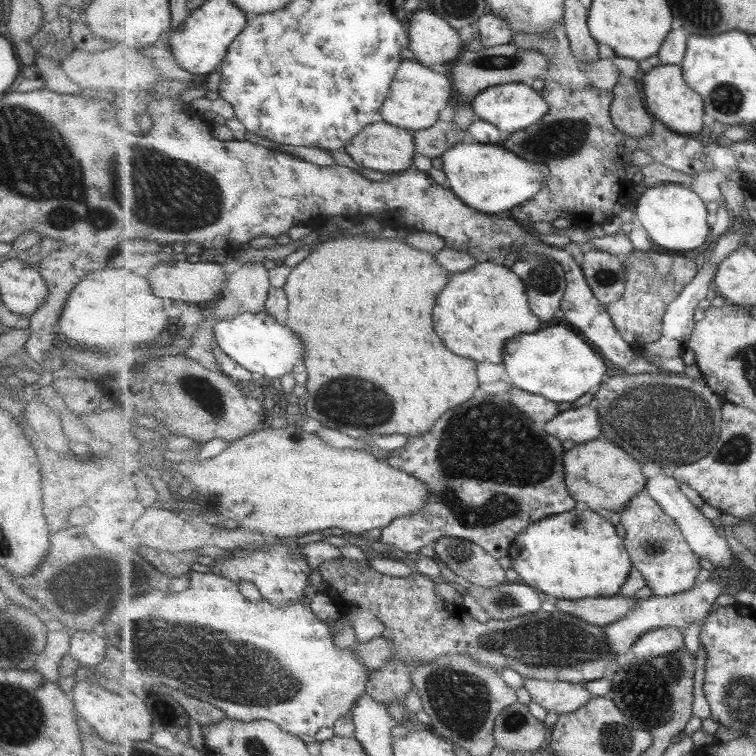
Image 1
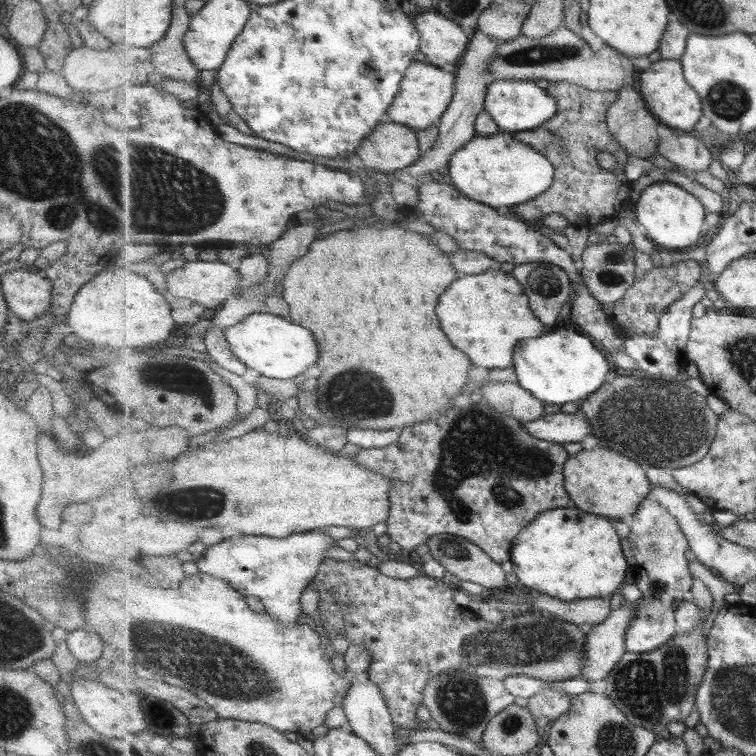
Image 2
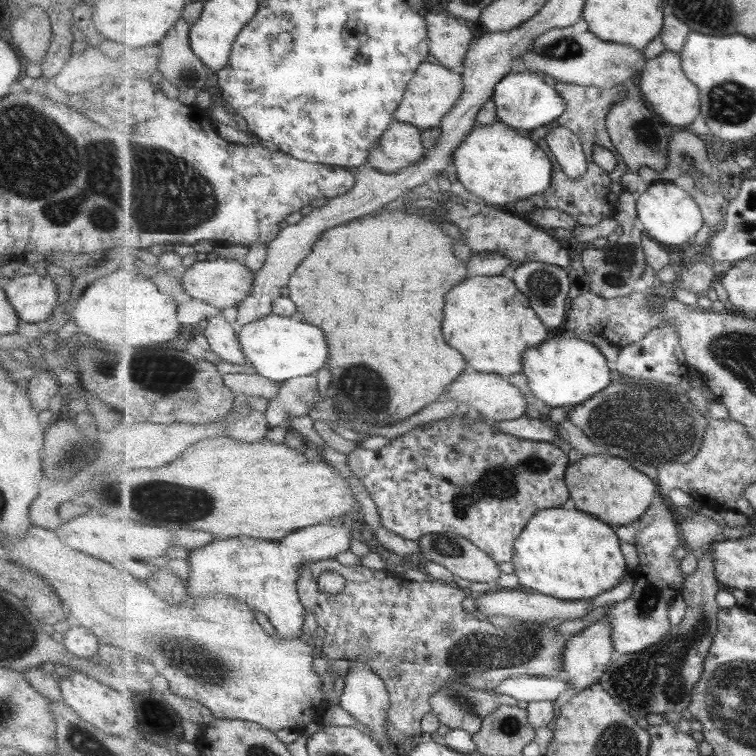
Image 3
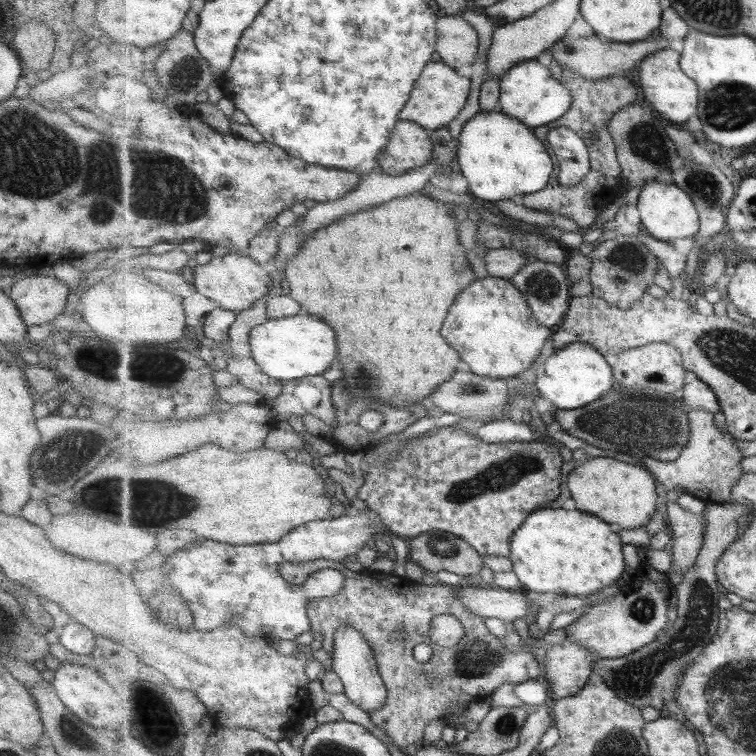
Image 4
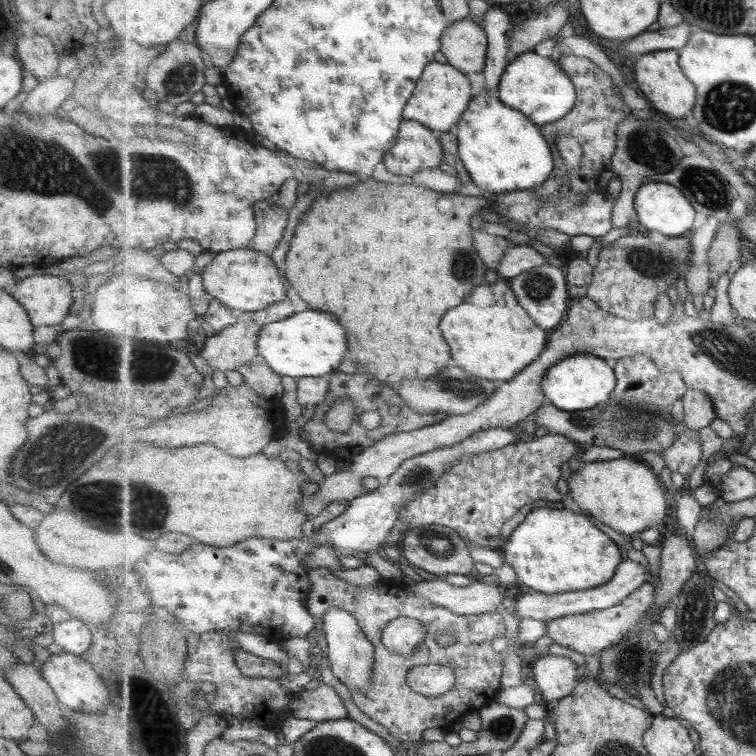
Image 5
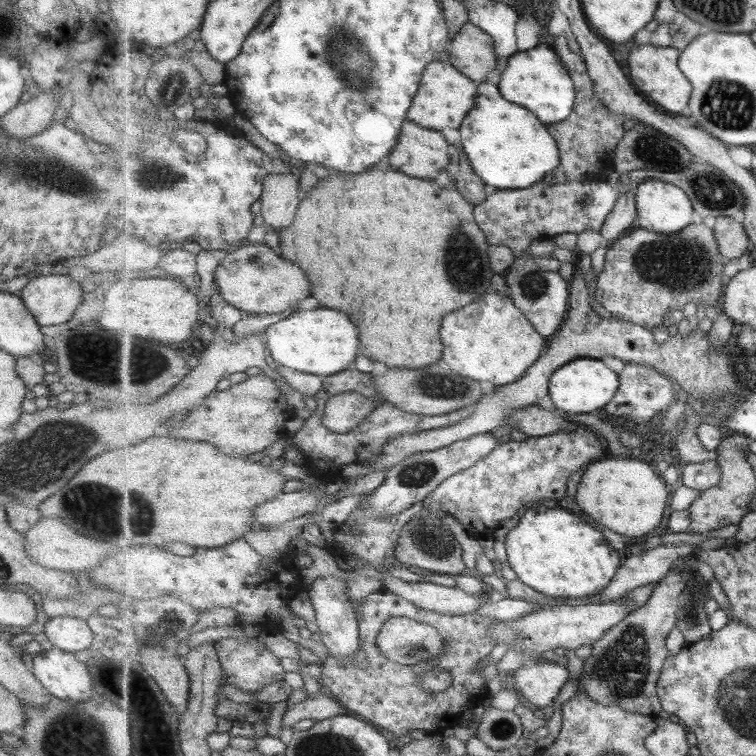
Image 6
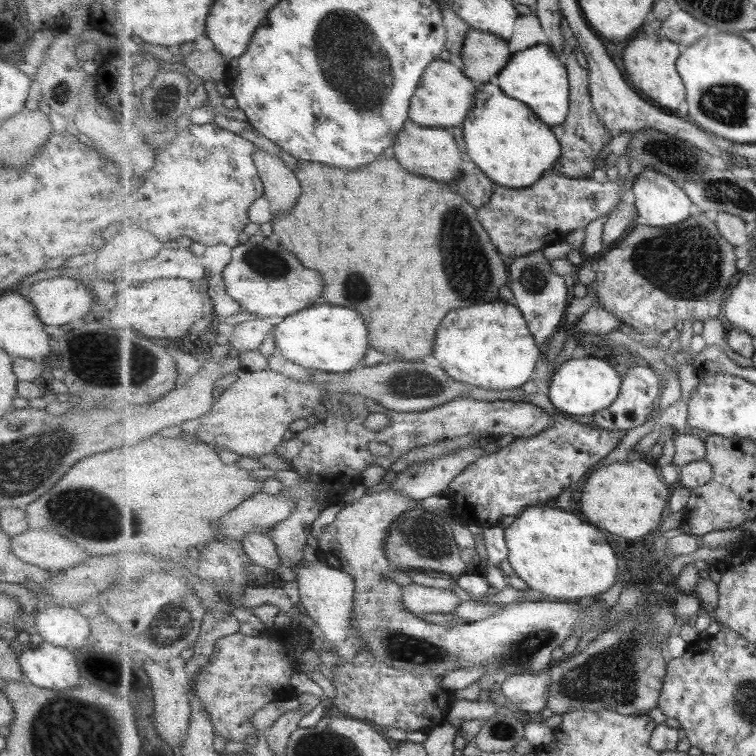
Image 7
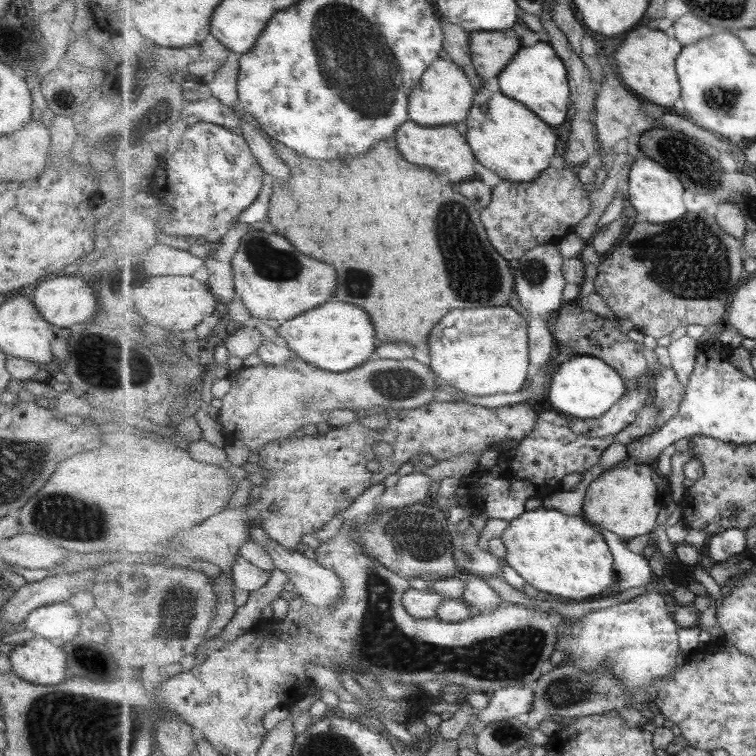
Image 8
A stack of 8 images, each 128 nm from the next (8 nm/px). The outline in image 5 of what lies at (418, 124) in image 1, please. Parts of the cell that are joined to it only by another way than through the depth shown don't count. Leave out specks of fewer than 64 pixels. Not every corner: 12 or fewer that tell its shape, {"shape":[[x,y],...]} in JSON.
{"shape":[[439,57],[404,120],[449,132],[468,110],[469,78]]}

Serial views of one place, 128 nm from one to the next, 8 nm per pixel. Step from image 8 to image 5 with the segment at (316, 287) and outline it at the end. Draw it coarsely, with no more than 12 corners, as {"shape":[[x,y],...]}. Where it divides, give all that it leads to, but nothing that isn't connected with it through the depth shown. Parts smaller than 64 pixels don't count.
{"shape":[[218,253],[205,292],[243,316],[286,299],[269,254]]}

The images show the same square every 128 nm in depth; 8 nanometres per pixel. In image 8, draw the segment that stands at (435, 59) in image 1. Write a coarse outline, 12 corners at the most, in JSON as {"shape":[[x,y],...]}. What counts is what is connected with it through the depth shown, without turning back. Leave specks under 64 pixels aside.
{"shape":[[515,28],[475,31],[474,66],[498,79],[523,47]]}

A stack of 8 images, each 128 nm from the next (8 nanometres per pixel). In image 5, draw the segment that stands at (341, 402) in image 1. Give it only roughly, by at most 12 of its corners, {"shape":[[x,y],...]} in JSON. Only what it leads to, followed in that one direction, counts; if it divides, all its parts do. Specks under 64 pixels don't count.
{"shape":[[355,184],[303,216],[285,274],[393,386],[453,363],[486,282],[483,195]]}

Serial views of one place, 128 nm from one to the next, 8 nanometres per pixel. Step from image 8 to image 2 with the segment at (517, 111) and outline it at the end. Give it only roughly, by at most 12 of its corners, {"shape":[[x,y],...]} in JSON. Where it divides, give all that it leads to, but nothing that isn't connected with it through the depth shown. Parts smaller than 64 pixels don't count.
{"shape":[[509,134],[476,135],[452,184],[499,210],[552,187],[556,168]]}

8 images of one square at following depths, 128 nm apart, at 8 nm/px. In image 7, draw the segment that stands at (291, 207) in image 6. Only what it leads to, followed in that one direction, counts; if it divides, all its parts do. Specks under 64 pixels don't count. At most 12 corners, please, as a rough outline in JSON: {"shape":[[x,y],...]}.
{"shape":[[258,147],[255,161],[274,216],[303,192],[295,171]]}

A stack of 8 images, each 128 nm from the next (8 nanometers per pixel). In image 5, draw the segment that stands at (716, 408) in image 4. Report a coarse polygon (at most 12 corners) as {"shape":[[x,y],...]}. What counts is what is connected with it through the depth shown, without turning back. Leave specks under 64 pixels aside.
{"shape":[[689,389],[683,396],[683,422],[691,431],[718,417],[713,399]]}

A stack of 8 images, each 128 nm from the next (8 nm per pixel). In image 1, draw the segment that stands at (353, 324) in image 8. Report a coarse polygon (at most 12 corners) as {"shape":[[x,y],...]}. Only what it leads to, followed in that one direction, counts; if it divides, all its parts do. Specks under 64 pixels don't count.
{"shape":[[269,312],[214,326],[221,350],[274,383],[305,360],[301,336]]}

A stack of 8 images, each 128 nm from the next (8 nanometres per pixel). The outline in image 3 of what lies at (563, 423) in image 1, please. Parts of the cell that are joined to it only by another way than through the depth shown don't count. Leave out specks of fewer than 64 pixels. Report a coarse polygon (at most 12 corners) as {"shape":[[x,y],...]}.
{"shape":[[525,415],[496,422],[496,430],[537,442],[553,442],[550,423]]}

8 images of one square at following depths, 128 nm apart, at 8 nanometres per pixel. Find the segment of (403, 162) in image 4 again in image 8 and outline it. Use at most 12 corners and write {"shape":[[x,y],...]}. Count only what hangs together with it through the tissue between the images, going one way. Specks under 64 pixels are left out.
{"shape":[[405,122],[397,132],[411,164],[454,184],[476,178],[475,156],[454,125]]}

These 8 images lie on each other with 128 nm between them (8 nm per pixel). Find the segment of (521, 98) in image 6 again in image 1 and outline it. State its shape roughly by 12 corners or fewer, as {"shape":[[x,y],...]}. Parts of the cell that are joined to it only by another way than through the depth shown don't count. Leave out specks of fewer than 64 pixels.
{"shape":[[524,83],[486,88],[477,118],[500,128],[503,143],[539,123],[551,106]]}

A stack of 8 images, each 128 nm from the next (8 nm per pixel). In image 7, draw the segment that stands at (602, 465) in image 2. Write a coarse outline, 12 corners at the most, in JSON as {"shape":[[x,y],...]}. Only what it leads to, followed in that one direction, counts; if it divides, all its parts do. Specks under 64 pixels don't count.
{"shape":[[639,460],[599,467],[580,509],[629,540],[662,527],[673,489]]}

